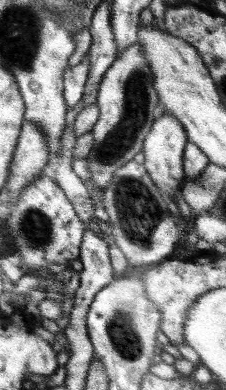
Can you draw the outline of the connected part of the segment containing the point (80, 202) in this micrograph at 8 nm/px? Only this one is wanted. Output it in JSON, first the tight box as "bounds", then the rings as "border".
{"bounds":[48,101,94,227],"border":[[[81,101],[76,107],[69,109],[66,115],[67,127],[63,133],[61,140],[61,153],[48,163],[48,167],[53,169],[55,173],[55,181],[68,195],[69,200],[74,204],[74,209],[77,209],[77,216],[85,222],[86,227],[88,223],[94,220],[94,204],[91,198],[91,188],[88,183],[82,181],[76,173],[73,172],[72,161],[74,161],[73,147],[77,139],[77,135],[73,132],[73,123],[78,113],[86,107],[85,103]]]}

